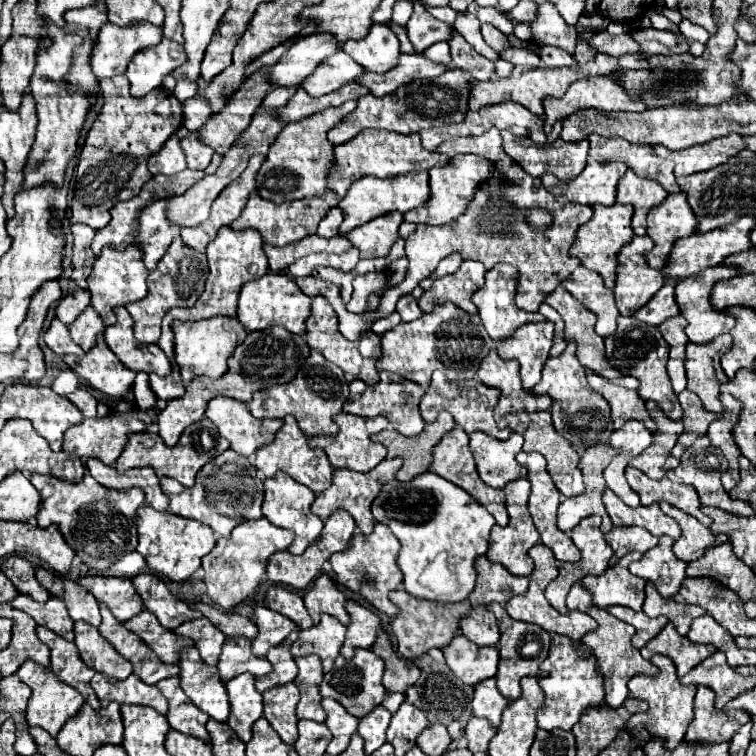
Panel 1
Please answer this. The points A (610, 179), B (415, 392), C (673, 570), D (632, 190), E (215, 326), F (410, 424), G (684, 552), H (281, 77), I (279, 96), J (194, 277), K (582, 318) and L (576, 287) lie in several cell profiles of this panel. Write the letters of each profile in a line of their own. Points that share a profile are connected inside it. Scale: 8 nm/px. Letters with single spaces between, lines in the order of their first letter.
A
B F
C
D
E
G
H
I
J
K
L

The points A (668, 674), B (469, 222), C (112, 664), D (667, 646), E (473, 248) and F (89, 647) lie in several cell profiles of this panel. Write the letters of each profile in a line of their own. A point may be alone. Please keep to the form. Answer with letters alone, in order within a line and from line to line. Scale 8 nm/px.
A
B E
C F
D

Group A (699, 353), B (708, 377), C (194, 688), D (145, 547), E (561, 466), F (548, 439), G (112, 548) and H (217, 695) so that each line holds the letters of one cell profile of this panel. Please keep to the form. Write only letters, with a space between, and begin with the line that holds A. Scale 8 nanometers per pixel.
A B
C H
D
E F
G

